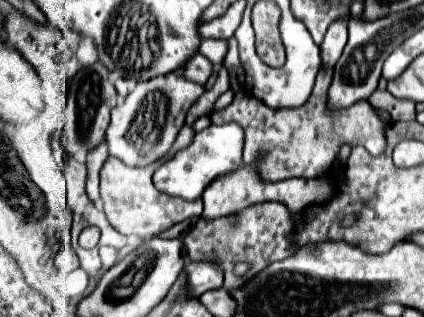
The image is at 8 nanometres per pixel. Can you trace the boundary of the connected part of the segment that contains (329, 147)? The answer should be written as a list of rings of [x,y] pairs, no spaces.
[[[320,68],[312,96],[300,108],[280,108],[272,110],[264,102],[258,102],[254,96],[238,92],[232,104],[220,112],[210,112],[212,124],[220,122],[238,122],[246,132],[244,162],[252,160],[262,152],[260,160],[260,178],[268,182],[281,181],[293,177],[324,178],[332,168],[340,146],[348,144],[354,147],[361,145],[373,156],[384,153],[386,148],[386,128],[388,122],[382,120],[376,110],[366,102],[354,104],[342,112],[328,112],[326,92],[332,80],[332,68]]]

